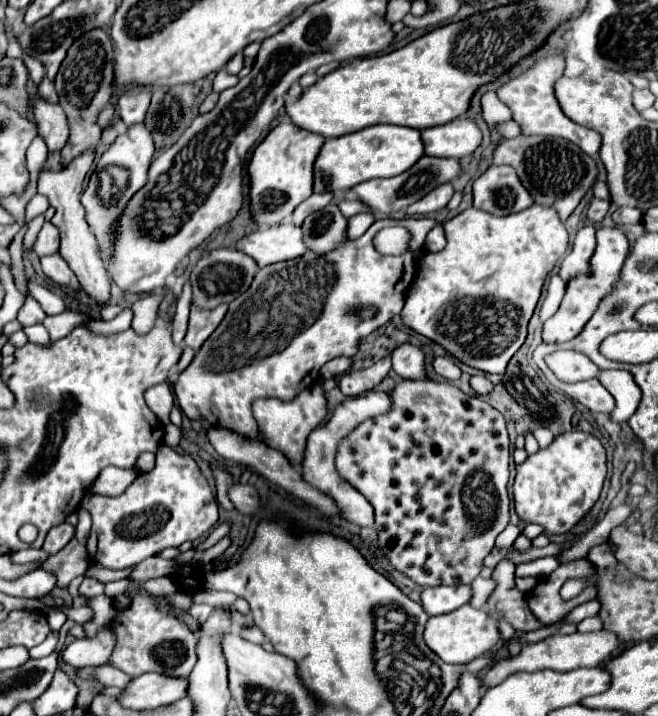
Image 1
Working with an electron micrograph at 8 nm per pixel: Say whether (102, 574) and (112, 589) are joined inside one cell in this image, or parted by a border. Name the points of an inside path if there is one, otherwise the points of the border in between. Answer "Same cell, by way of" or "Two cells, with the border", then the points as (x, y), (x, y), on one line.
Two cells, with the border (106, 583), (119, 581), (125, 578), (130, 578)

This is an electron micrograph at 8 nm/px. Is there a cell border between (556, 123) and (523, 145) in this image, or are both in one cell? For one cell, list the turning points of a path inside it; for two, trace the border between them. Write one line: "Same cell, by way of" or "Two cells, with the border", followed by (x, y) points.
Two cells, with the border (521, 135), (553, 136), (563, 138), (564, 140), (569, 140), (571, 143), (577, 144), (588, 156), (595, 158)

